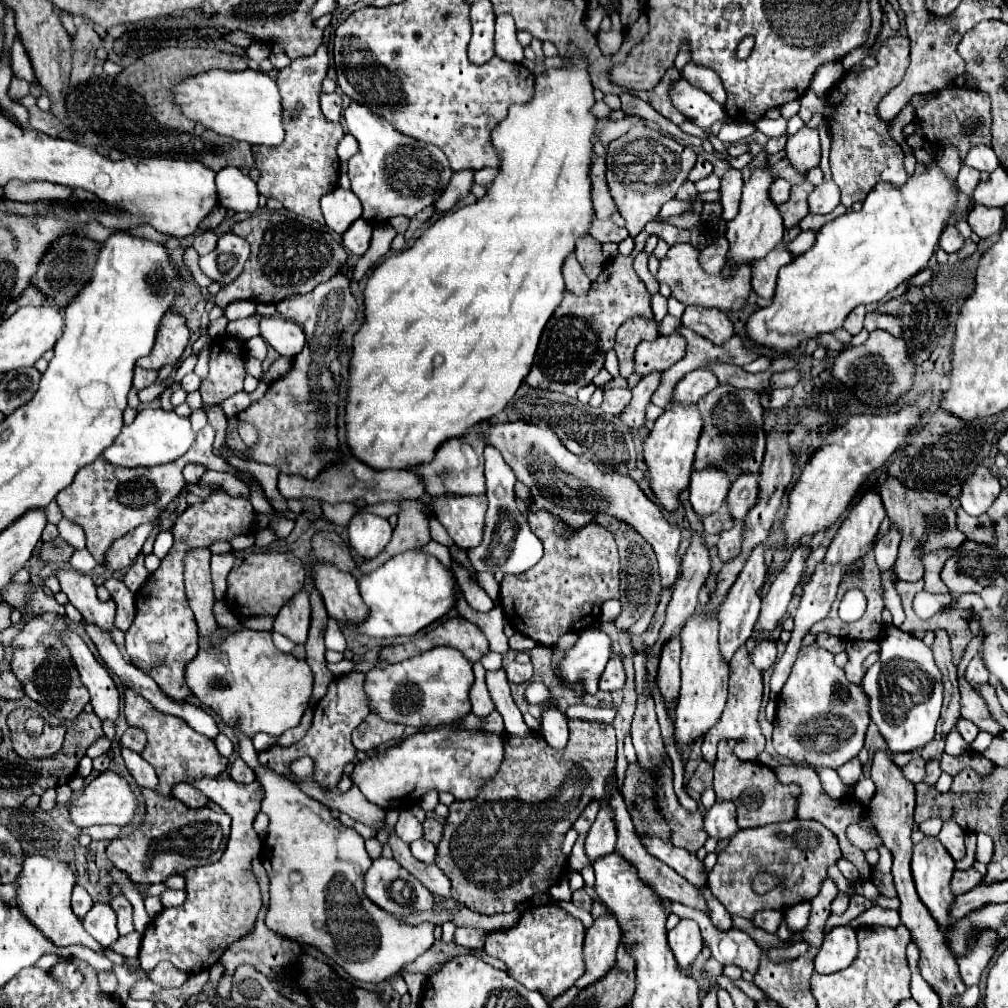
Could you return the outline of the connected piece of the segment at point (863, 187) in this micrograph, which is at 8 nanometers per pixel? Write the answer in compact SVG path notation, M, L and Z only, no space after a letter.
M897 35L883 41L877 55L877 65L865 69L865 75L857 79L845 75L841 79L841 85L833 89L831 101L829 99L821 101L811 91L805 91L805 95L801 97L801 109L799 109L801 119L811 119L815 111L821 111L823 117L831 121L831 135L833 135L831 171L833 171L833 181L841 189L841 203L845 205L847 211L853 209L851 205L855 201L863 201L879 181L891 181L901 185L909 177L903 169L901 145L897 145L889 137L889 123L881 121L875 111L877 103L881 101L881 95L885 95L885 91L901 83L901 75L905 75L907 65L909 65L909 37Z

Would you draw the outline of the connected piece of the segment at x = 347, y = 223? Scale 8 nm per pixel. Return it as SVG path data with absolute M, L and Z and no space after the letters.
M337 187L321 199L321 211L325 223L335 233L345 233L351 227L351 223L357 217L361 217L361 201L351 189Z

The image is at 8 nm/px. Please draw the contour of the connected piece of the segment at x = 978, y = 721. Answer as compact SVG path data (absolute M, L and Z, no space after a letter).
M959 679L959 689L961 689L961 717L973 721L979 729L989 731L991 735L1001 735L1005 729L991 717L983 697L977 691L969 689L969 683L965 683L965 679Z

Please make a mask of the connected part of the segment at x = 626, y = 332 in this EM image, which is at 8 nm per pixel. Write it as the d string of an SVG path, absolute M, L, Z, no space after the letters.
M629 319L617 329L617 343L615 343L615 353L619 359L619 369L621 377L629 377L633 373L633 355L635 347L641 341L651 341L657 337L655 321L647 319Z

